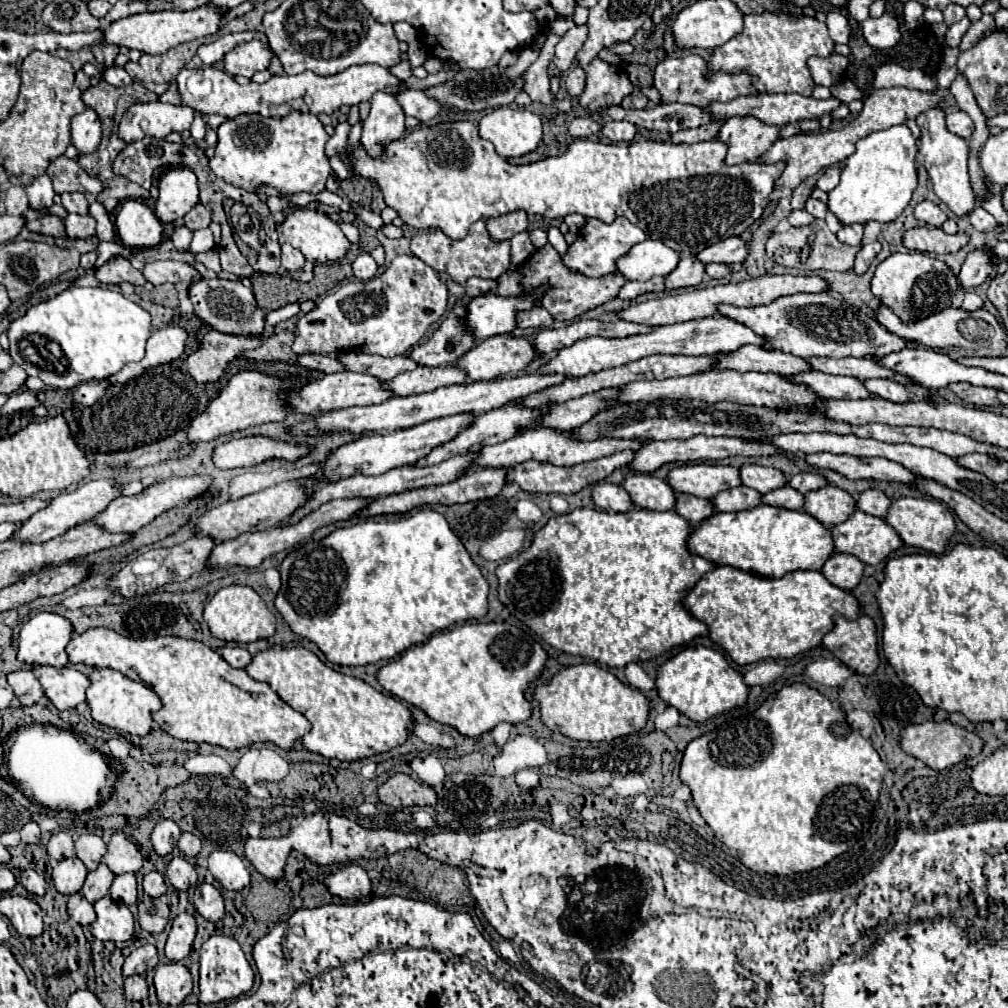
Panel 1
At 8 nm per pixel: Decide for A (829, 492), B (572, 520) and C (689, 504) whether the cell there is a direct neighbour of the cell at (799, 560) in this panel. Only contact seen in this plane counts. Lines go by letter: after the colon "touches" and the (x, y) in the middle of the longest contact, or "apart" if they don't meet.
A: touches (815, 518)
B: touches (697, 554)
C: touches (704, 520)

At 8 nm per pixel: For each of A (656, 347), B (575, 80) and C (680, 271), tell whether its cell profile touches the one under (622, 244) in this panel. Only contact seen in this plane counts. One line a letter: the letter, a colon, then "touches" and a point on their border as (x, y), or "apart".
A: apart
B: apart
C: apart

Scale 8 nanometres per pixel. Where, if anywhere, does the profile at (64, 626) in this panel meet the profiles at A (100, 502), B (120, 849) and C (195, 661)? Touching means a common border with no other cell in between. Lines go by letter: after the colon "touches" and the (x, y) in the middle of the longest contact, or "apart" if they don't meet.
A: apart
B: apart
C: touches (65, 648)

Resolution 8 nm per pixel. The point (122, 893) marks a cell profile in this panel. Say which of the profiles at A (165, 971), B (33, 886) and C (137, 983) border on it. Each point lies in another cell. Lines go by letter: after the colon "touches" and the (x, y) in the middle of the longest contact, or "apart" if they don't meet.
A: apart
B: apart
C: apart

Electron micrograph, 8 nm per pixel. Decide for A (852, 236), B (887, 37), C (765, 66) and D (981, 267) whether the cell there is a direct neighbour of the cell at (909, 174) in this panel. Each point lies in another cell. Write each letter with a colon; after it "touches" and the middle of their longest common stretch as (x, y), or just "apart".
A: touches (853, 224)
B: apart
C: apart
D: apart

